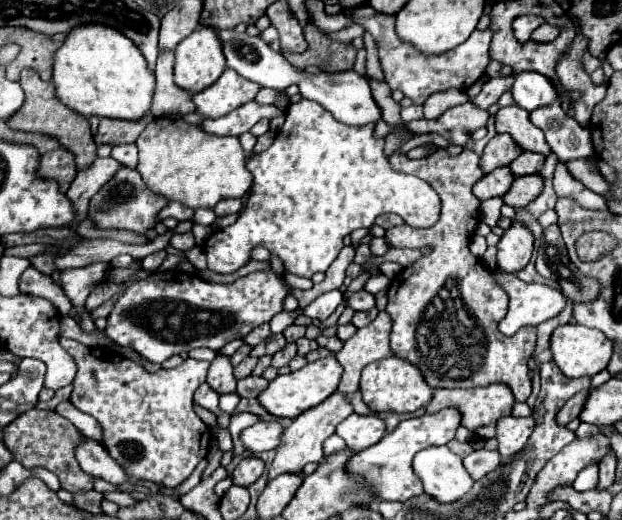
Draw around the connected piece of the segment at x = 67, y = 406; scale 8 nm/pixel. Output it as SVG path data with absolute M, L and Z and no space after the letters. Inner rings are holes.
M69 401L59 403L59 405L55 407L55 411L59 411L59 413L61 413L63 417L67 417L75 427L79 427L79 431L81 431L87 439L93 439L93 441L97 441L97 443L103 445L101 427L99 427L99 423L97 423L93 417L89 417L89 415L85 415L85 413L79 413Z

